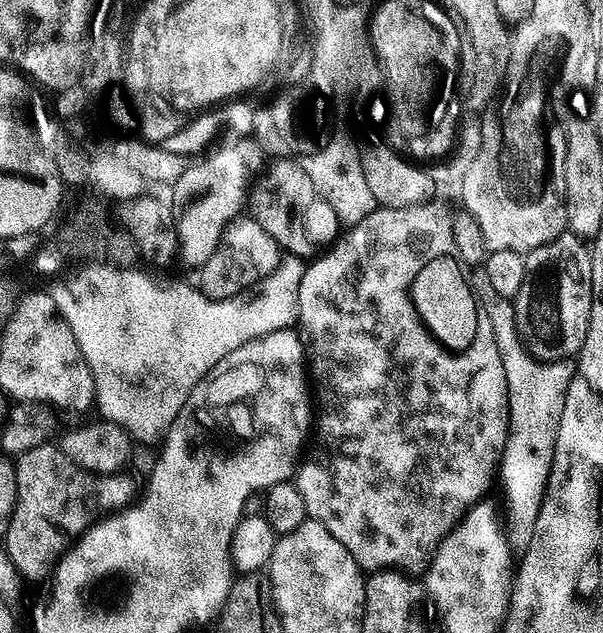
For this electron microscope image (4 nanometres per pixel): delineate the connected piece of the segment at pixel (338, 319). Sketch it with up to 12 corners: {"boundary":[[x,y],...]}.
{"boundary":[[376,207],[305,267],[294,483],[368,574],[423,573],[497,479],[492,329],[414,296],[453,209]]}

